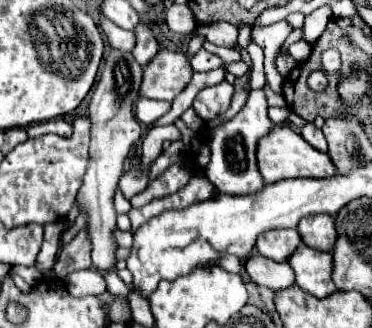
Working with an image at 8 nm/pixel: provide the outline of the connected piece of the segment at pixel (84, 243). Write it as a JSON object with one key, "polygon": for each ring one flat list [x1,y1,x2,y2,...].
{"polygon":[[83,227,69,245,61,247,53,271,59,279,65,279,73,271,89,267,91,267,91,239,89,239,89,229]]}

